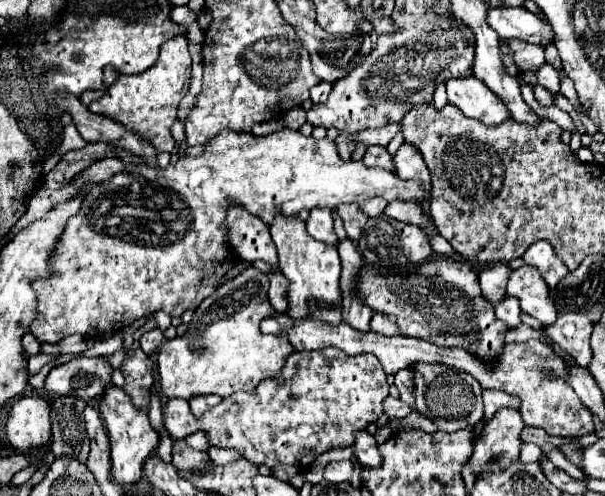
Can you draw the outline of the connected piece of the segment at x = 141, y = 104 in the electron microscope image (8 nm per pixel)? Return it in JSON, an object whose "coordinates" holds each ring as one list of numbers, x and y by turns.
{"coordinates":[[184,37,170,39,160,47,160,59,156,61,156,65,146,69,142,75,118,77,114,85,110,85,110,89,98,101,92,101,88,105,88,109,92,113,106,115,122,123,132,133,138,133,144,141,150,141,154,149,172,151,174,137,170,133,170,127,176,121,176,111,182,97,188,93,190,77,192,77,190,67,192,67,192,61,190,61,186,39]]}

